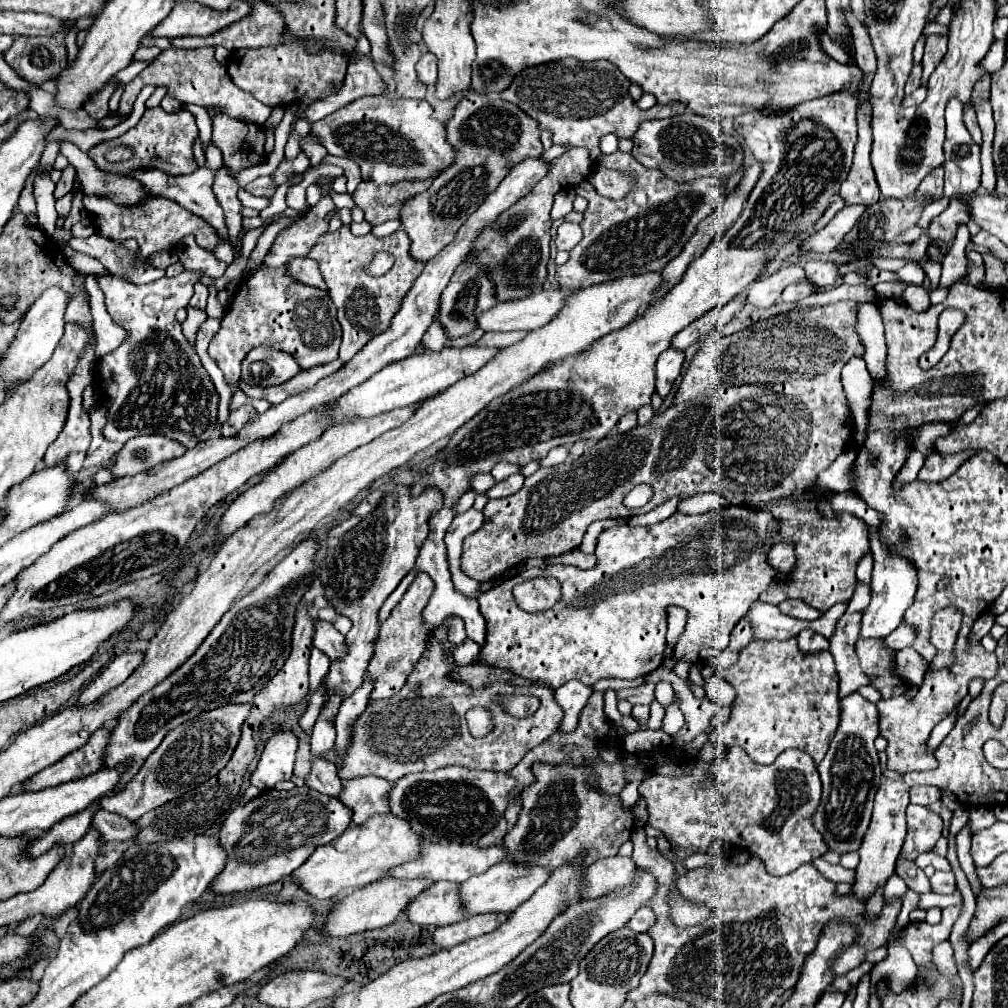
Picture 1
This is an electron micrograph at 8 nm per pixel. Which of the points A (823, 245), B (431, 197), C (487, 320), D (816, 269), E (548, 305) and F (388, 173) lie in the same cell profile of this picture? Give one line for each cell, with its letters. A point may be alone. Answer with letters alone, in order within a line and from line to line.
A
B
C E
D
F

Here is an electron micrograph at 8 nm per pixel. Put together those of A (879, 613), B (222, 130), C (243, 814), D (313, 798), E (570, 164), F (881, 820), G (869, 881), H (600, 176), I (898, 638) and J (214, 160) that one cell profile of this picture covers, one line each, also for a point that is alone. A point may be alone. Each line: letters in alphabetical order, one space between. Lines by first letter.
A
B
C D
E
F G
H
I
J

